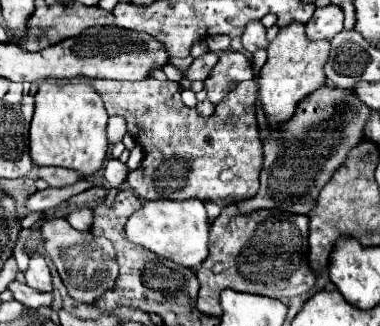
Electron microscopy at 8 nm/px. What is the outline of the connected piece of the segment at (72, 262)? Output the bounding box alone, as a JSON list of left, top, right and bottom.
[40,219,118,303]

